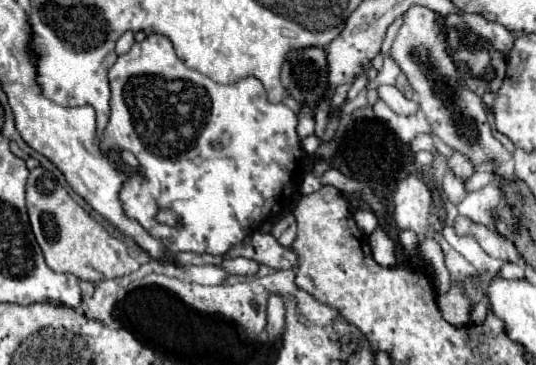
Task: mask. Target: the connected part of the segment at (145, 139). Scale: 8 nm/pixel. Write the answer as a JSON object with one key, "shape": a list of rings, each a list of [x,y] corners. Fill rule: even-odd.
{"shape":[[[151,34],[147,36],[143,42],[137,42],[131,46],[131,50],[123,56],[117,58],[117,62],[111,66],[109,70],[109,86],[111,86],[111,118],[109,118],[109,126],[101,138],[101,146],[105,150],[129,150],[135,154],[135,158],[139,160],[145,178],[141,176],[129,176],[123,192],[121,192],[121,200],[123,200],[123,208],[127,212],[127,216],[131,216],[133,220],[139,220],[139,224],[143,224],[143,228],[147,228],[153,236],[159,236],[159,240],[163,240],[163,244],[171,246],[173,252],[209,252],[209,254],[225,254],[233,244],[241,242],[243,238],[247,238],[249,234],[253,234],[261,222],[273,218],[279,214],[279,210],[285,208],[285,204],[291,200],[293,192],[299,186],[301,174],[303,174],[303,164],[305,164],[305,152],[301,148],[301,140],[297,136],[297,114],[287,108],[285,104],[271,104],[267,100],[267,92],[263,88],[263,84],[259,84],[259,80],[255,78],[243,78],[235,84],[217,84],[213,82],[209,76],[187,68],[175,54],[173,44],[167,36],[159,36],[159,34]],[[215,144],[219,144],[221,148],[217,150]],[[159,208],[167,208],[177,212],[183,218],[183,226],[181,228],[167,228],[163,224],[155,224],[155,212]]]}

